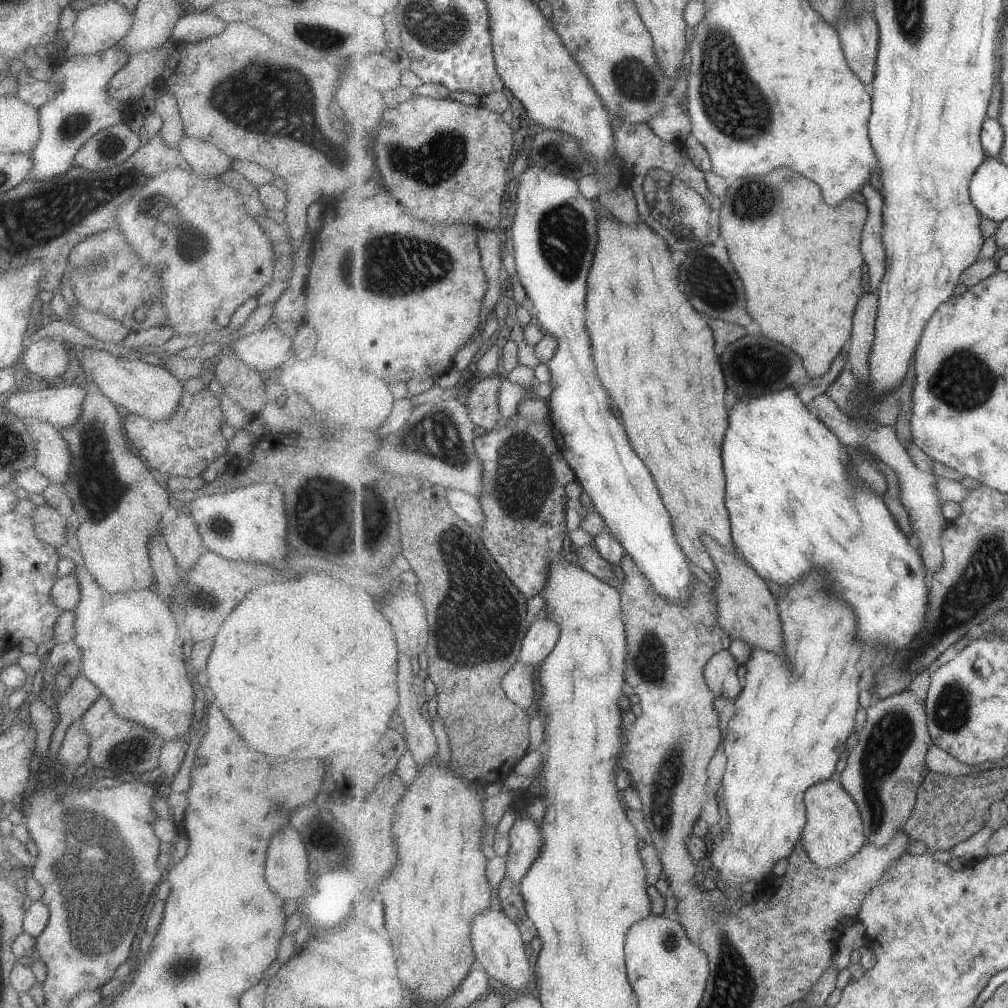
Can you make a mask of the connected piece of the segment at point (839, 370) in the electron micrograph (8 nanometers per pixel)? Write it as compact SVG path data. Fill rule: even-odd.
M747 336L737 340L735 344L729 346L729 350L723 354L723 362L725 362L724 376L727 389L728 410L733 410L733 404L741 398L757 398L757 396L765 396L765 394L775 394L787 388L793 388L795 392L803 400L804 404L810 407L813 400L821 394L827 393L827 390L834 384L835 380L843 374L843 370L847 368L848 346L841 351L833 364L831 370L821 378L811 378L809 376L804 361L799 354L796 354L791 348L777 344L769 338L763 336Z

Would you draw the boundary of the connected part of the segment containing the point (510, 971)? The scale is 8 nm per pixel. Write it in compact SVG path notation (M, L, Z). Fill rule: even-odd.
M487 910L472 925L474 951L480 965L493 979L501 983L505 991L522 994L536 984L535 963L527 958L527 948L521 930L502 910Z

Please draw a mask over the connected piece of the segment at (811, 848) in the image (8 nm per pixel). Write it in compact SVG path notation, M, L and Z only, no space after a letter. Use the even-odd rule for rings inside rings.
M835 780L818 783L806 793L807 825L801 842L807 854L821 868L837 868L849 862L866 844L865 826L860 807Z

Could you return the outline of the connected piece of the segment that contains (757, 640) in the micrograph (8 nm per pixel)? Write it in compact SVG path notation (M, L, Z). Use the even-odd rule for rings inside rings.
M705 534L703 538L707 550L711 554L719 578L716 598L719 604L719 621L723 629L733 640L741 640L748 644L751 649L767 650L773 654L785 654L785 638L783 638L783 624L781 621L778 600L765 584L759 572L752 568L738 552L725 550L717 540ZM738 638L738 639L737 639Z

